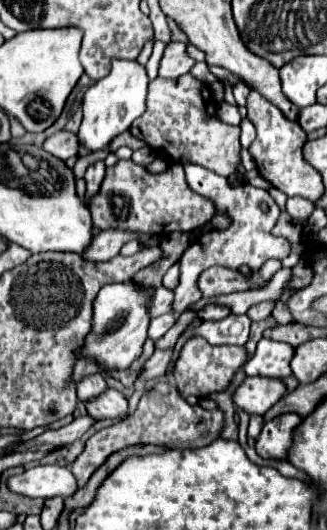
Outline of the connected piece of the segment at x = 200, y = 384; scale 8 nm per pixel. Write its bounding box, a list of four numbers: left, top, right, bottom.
[173,337,247,397]

